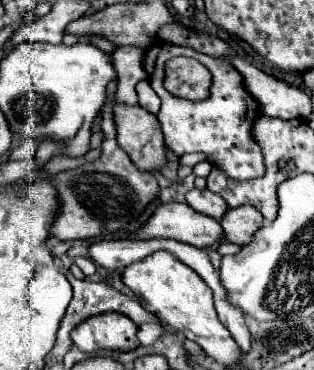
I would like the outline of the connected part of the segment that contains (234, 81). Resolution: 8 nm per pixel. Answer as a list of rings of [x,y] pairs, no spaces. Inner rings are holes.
[[[157,41],[155,45],[147,49],[143,57],[143,65],[145,65],[145,71],[149,73],[151,87],[161,99],[161,111],[157,113],[157,119],[165,135],[165,145],[171,151],[175,151],[177,155],[203,151],[209,155],[209,161],[213,165],[217,165],[219,169],[223,169],[229,177],[235,177],[237,181],[247,181],[253,177],[261,177],[261,173],[265,173],[261,149],[251,139],[251,125],[253,125],[253,119],[261,115],[261,107],[259,107],[259,101],[253,99],[249,91],[245,91],[243,77],[233,65],[223,63],[209,55],[197,53],[189,47],[171,45],[165,41]],[[179,55],[201,61],[211,73],[211,95],[205,101],[177,99],[169,91],[165,91],[165,87],[161,87],[161,68],[164,68],[165,61],[169,61],[171,57],[179,57]]]

